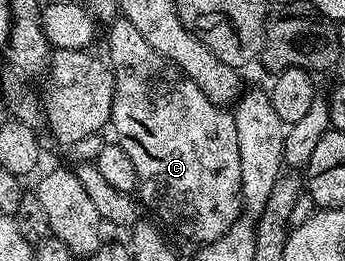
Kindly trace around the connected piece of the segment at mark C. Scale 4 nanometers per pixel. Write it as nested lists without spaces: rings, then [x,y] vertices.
[[[116,18],[109,30],[105,59],[115,78],[110,126],[115,127],[120,135],[117,139],[119,147],[125,149],[129,161],[133,161],[133,169],[137,169],[137,195],[165,226],[192,239],[195,245],[217,241],[243,210],[243,201],[239,198],[241,149],[237,149],[234,114],[226,106],[209,101],[193,81],[181,78],[180,72],[158,55],[128,19]]]

